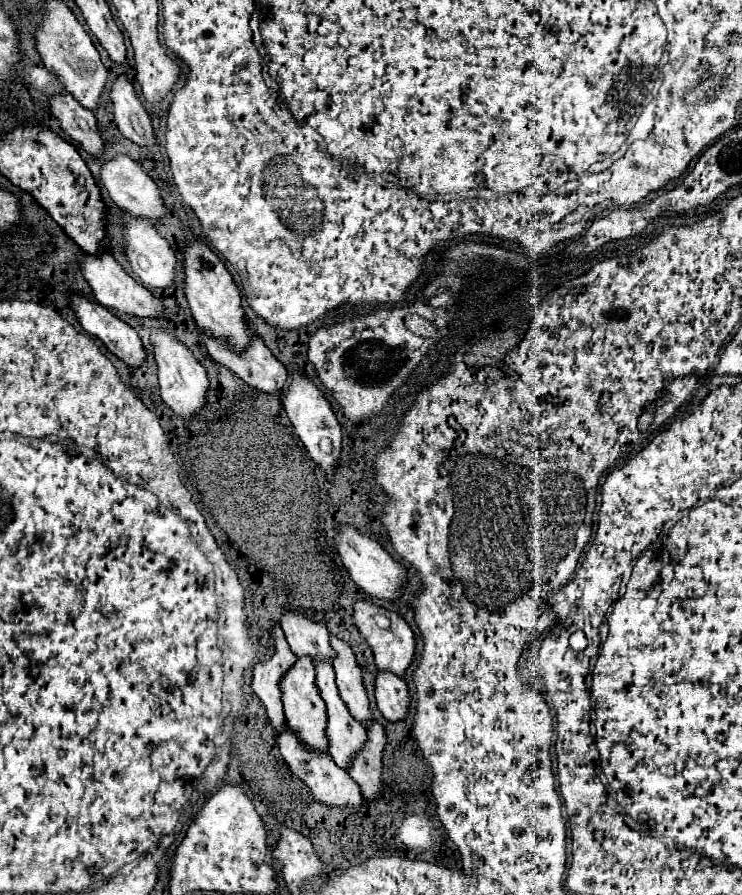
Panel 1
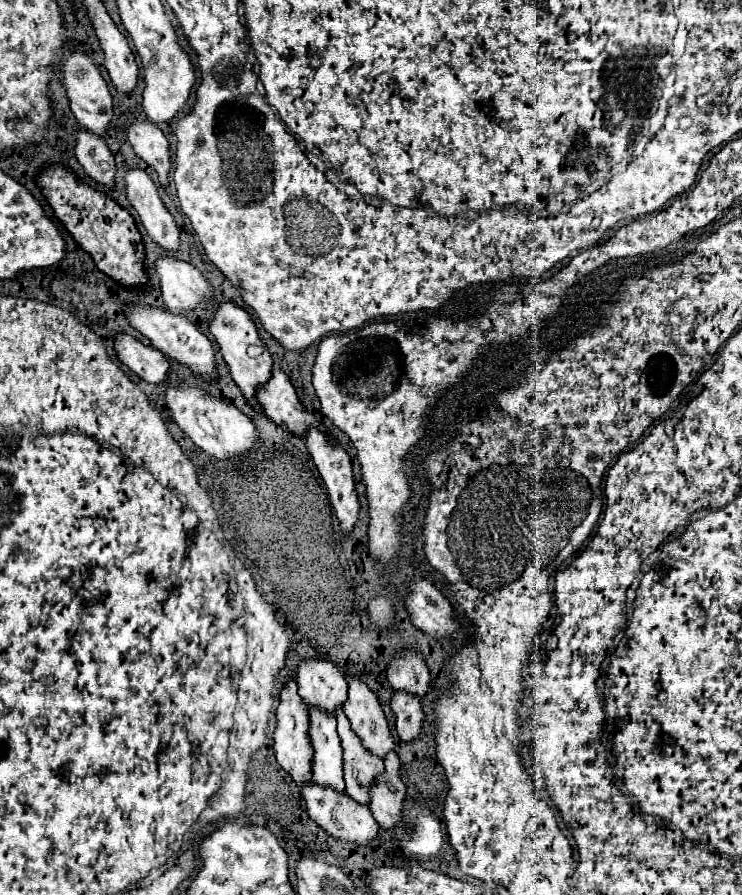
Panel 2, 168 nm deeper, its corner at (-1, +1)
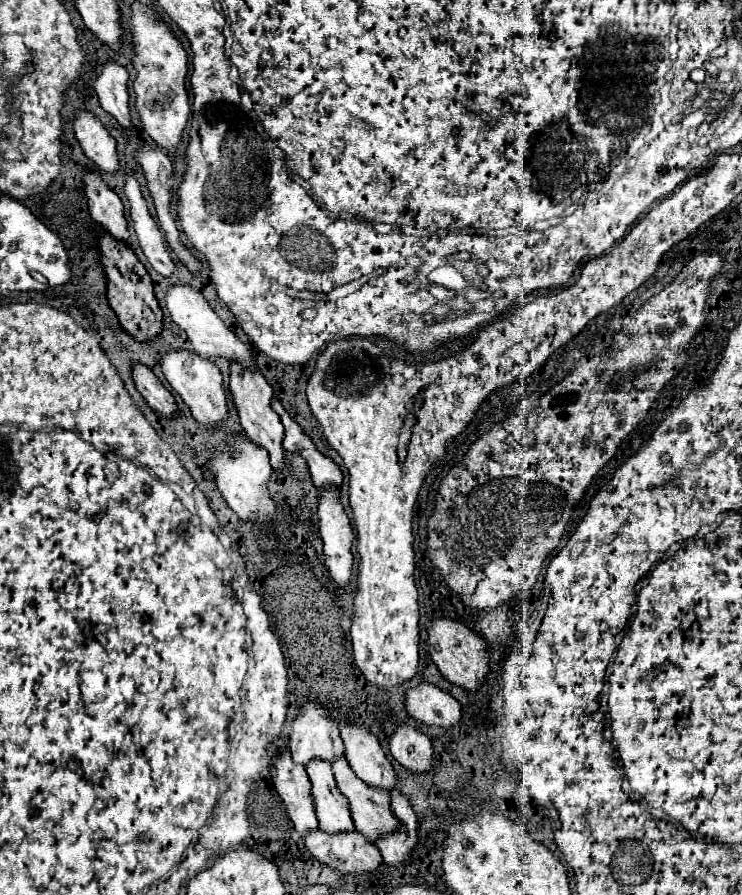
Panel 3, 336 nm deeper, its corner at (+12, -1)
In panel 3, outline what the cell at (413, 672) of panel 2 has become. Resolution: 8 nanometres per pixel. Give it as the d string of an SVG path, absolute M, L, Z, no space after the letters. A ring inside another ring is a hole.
M427 682L405 690L405 710L415 720L441 728L449 728L461 718L459 702L445 690Z

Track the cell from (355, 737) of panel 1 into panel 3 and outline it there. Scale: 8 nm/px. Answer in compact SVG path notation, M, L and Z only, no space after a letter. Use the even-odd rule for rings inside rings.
M343 756L333 762L333 774L337 780L337 788L349 800L355 828L361 830L371 842L375 842L379 834L393 832L399 826L399 820L389 808L387 790L365 786L365 782L361 782L357 774L353 774L351 766Z

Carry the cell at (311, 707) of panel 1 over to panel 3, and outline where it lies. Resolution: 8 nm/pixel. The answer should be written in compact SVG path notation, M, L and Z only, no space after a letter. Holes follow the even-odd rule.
M309 762L307 774L313 784L311 792L313 792L315 812L321 830L325 832L353 830L349 802L335 786L335 778L329 762Z

